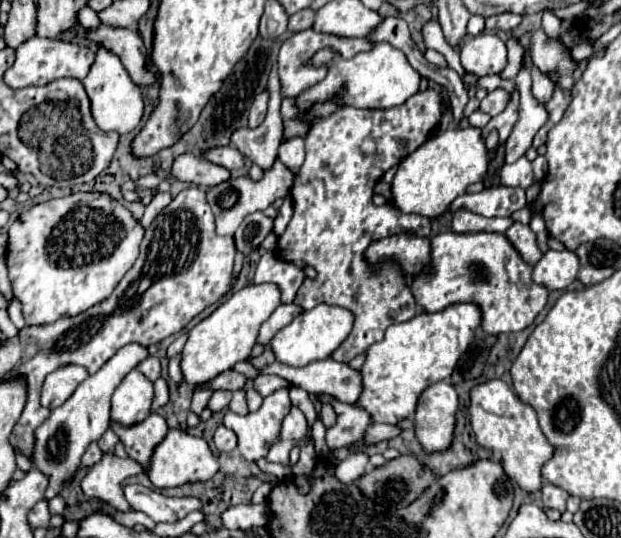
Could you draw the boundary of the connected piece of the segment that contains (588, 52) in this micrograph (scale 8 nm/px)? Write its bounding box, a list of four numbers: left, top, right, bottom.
[570,40,593,61]

